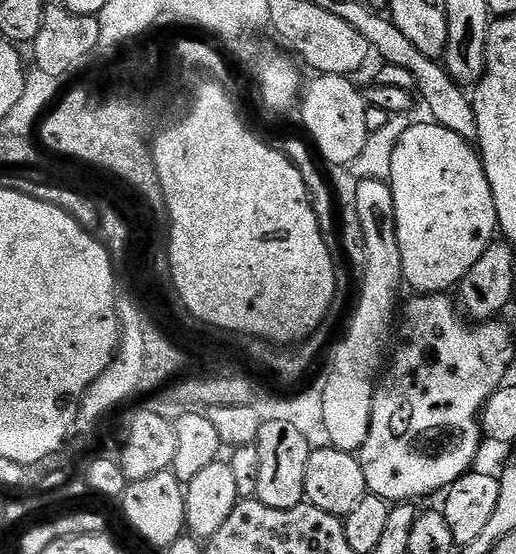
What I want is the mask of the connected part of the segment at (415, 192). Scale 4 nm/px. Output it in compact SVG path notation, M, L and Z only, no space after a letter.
M432 120L424 121L419 123L418 126L417 123L410 124L399 140L391 160L391 176L387 180L387 183L394 192L395 220L397 221L397 236L399 251L402 257L404 281L409 286L410 284L413 285L417 289L417 292L421 294L439 294L452 291L452 286L454 289L460 283L465 273L475 264L475 260L479 260L479 256L483 256L483 252L487 252L487 248L493 245L495 239L498 237L499 227L497 224L497 213L495 212L495 200L491 196L491 184L485 175L485 166L481 163L480 153L471 145L470 139L459 136L455 132L437 125Z

